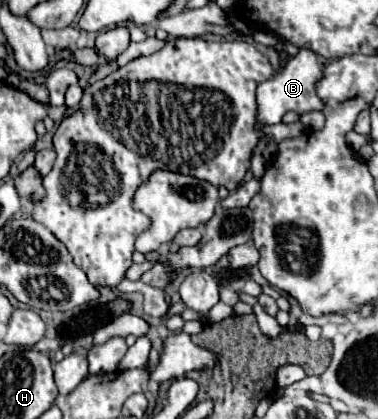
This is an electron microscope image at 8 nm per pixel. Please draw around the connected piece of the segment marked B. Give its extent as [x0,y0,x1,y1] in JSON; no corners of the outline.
[255,49,323,129]

